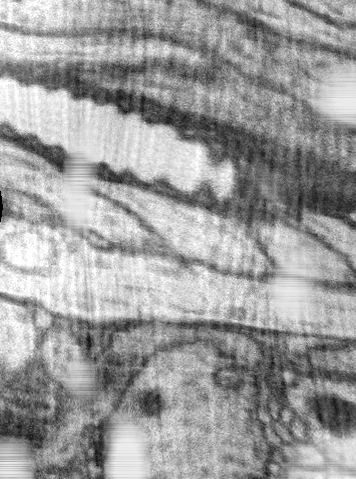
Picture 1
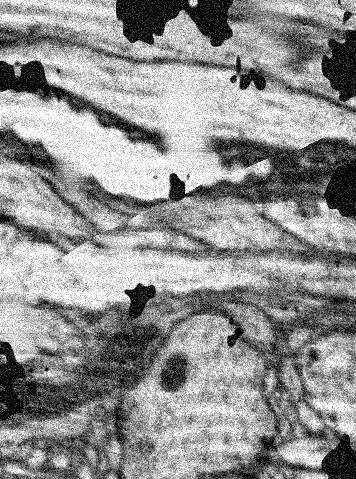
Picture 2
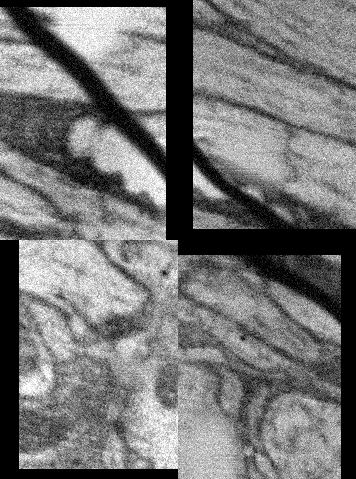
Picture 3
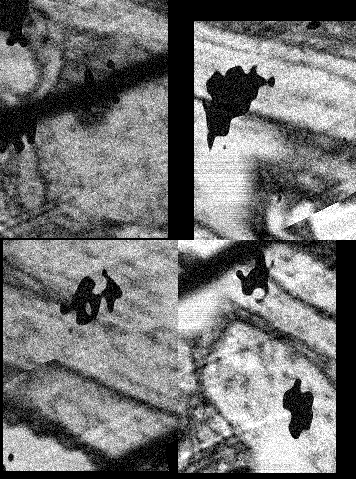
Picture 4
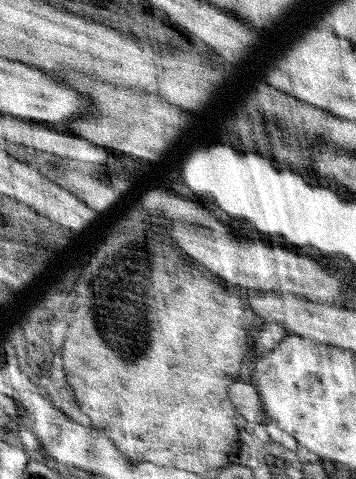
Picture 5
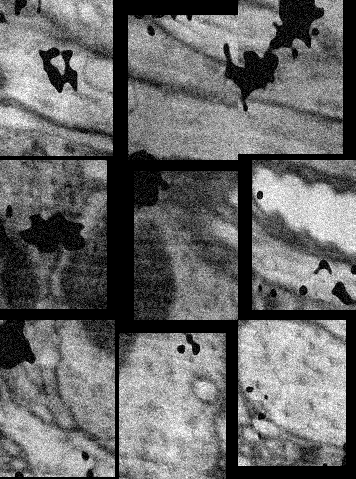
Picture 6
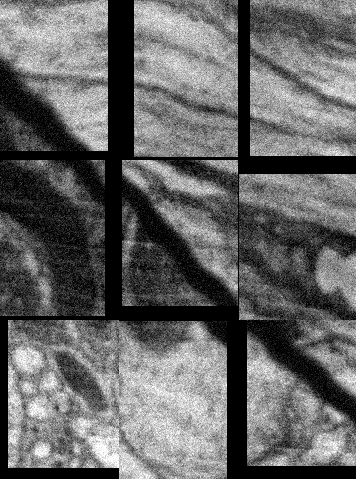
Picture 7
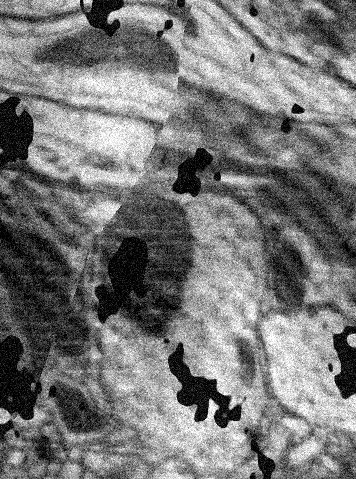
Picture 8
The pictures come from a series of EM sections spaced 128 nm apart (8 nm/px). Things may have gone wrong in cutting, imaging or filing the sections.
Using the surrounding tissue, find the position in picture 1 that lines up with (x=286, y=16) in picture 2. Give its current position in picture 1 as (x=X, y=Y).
(x=343, y=37)

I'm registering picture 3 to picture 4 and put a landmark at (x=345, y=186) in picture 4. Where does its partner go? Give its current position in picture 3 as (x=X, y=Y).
(x=206, y=142)

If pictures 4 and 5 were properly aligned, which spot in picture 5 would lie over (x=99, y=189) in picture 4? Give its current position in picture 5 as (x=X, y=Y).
(x=146, y=440)

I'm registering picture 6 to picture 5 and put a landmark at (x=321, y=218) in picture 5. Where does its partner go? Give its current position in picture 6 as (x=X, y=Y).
(x=318, y=209)

